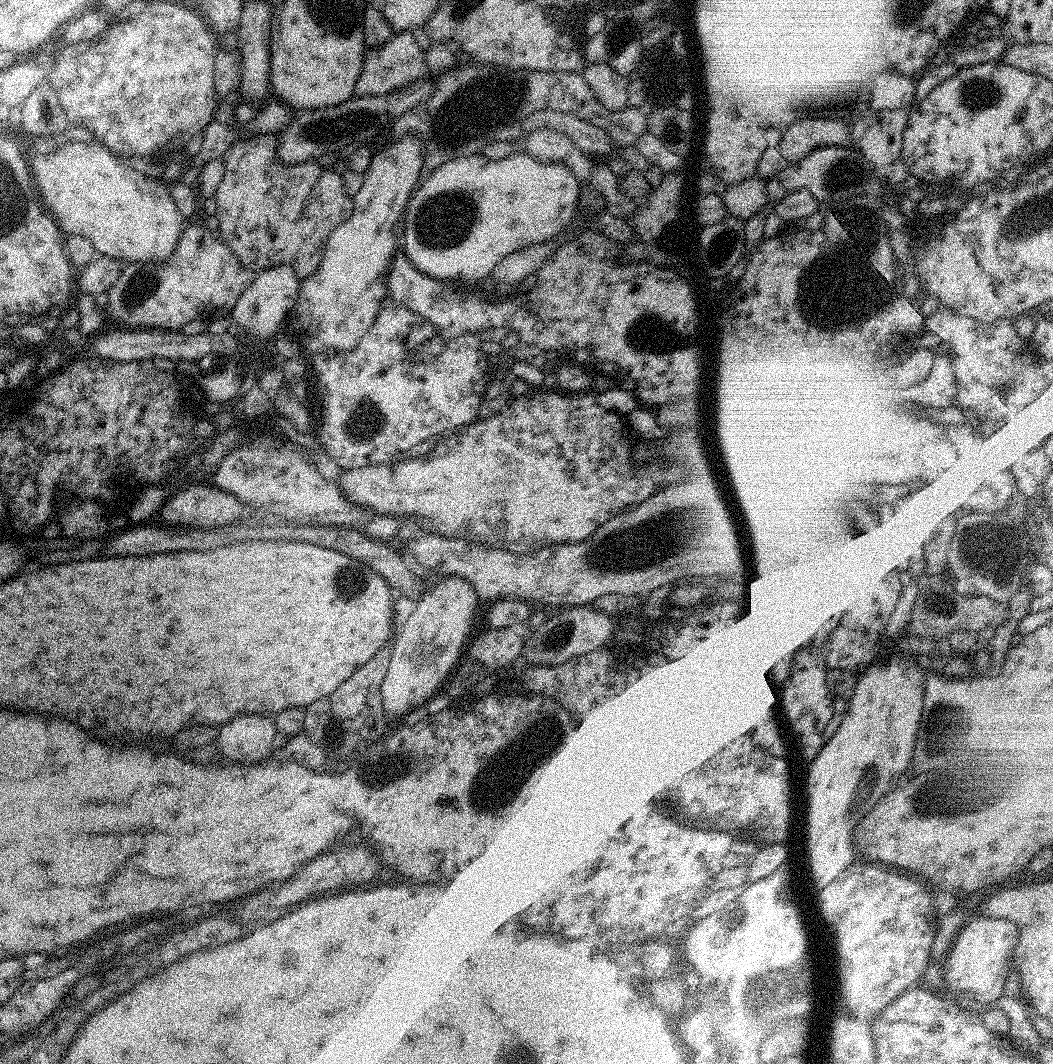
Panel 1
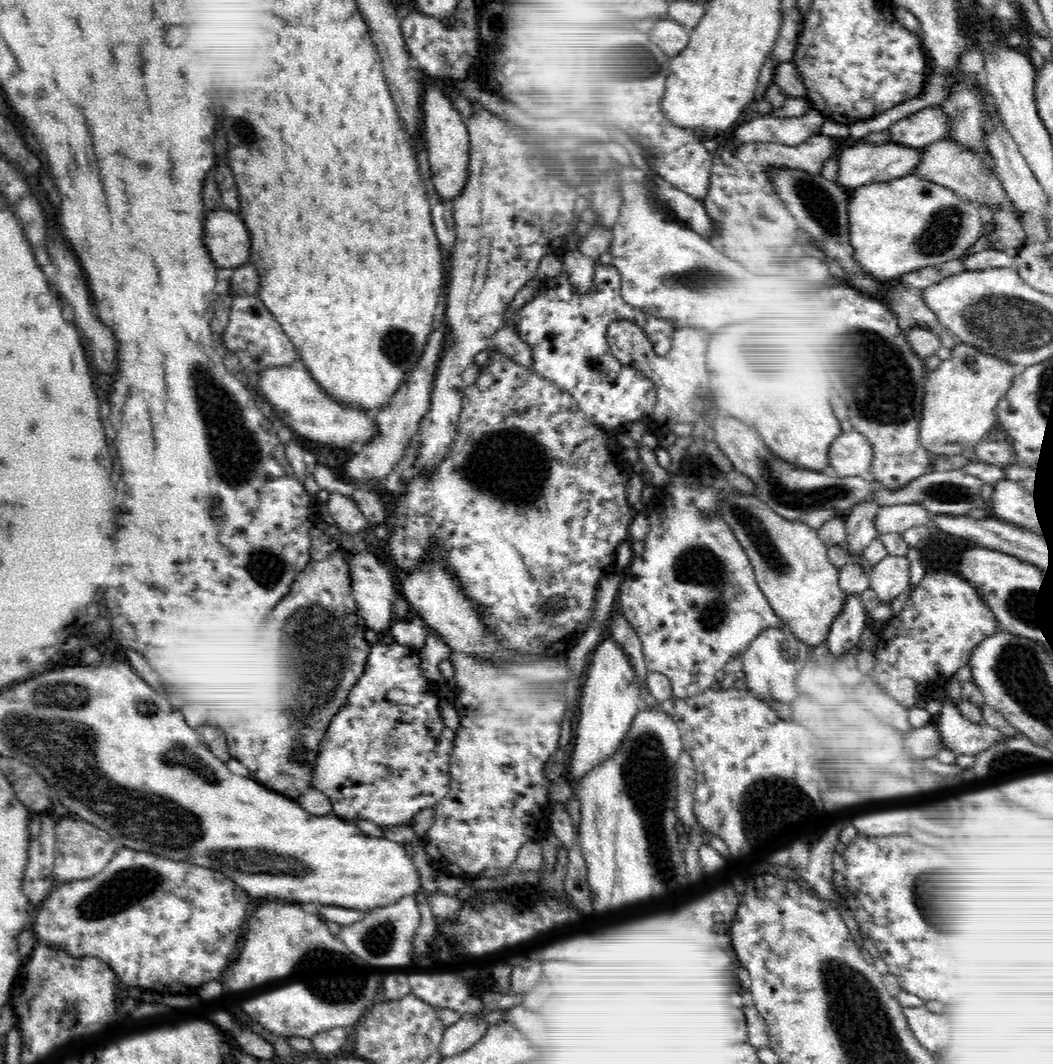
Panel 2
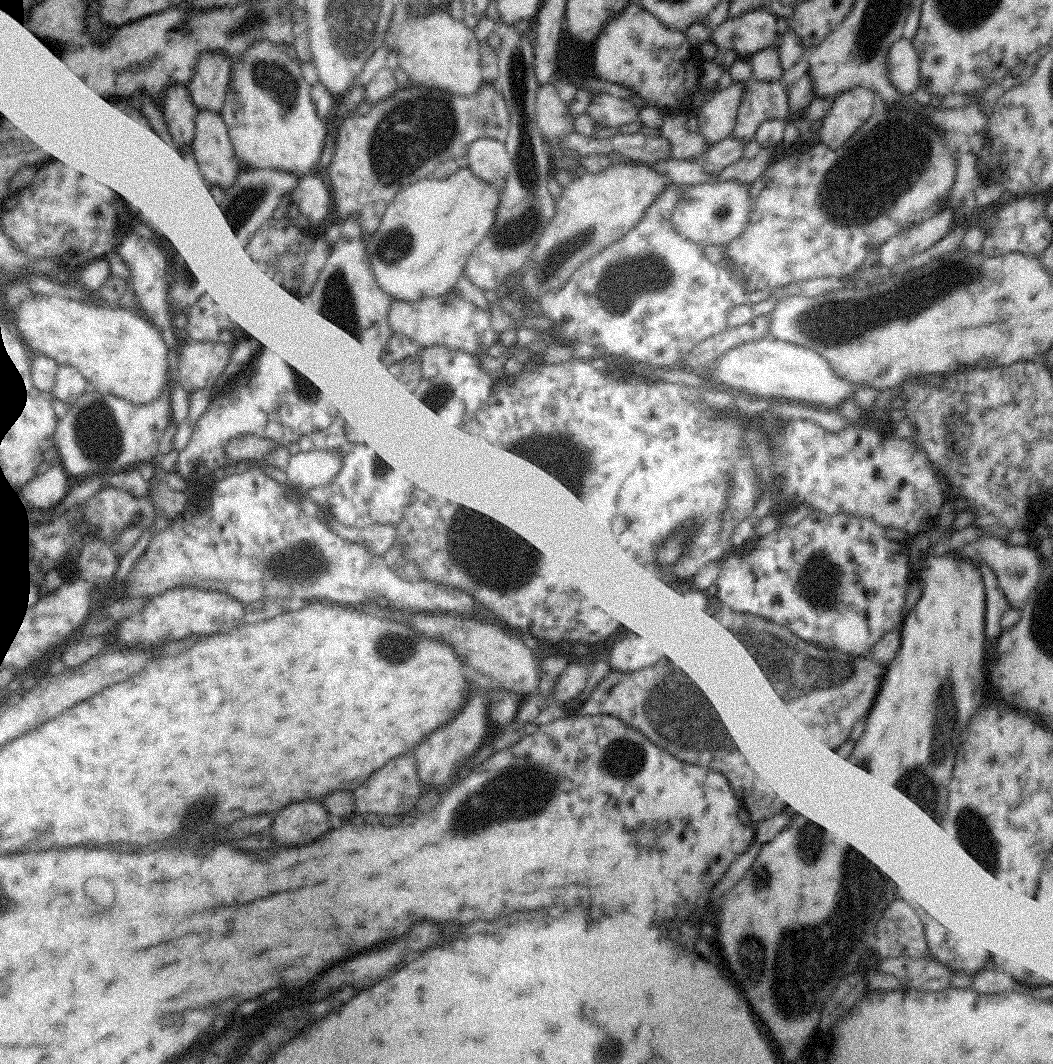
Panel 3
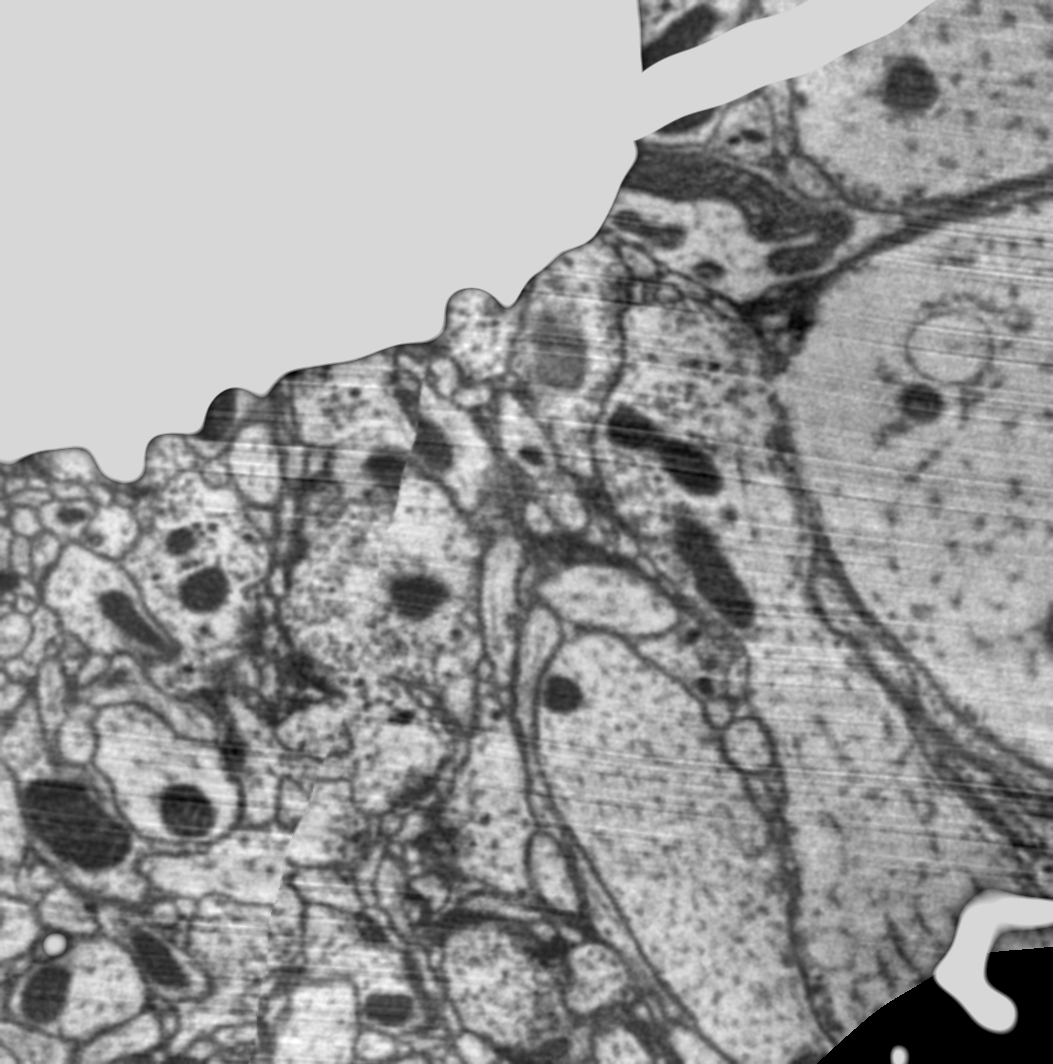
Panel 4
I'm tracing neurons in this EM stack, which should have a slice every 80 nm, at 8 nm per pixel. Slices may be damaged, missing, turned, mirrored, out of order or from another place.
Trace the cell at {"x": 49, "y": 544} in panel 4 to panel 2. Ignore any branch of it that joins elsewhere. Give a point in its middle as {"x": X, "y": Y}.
{"x": 846, "y": 632}

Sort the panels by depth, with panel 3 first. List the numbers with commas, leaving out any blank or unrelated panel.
3, 2, 4, 1

